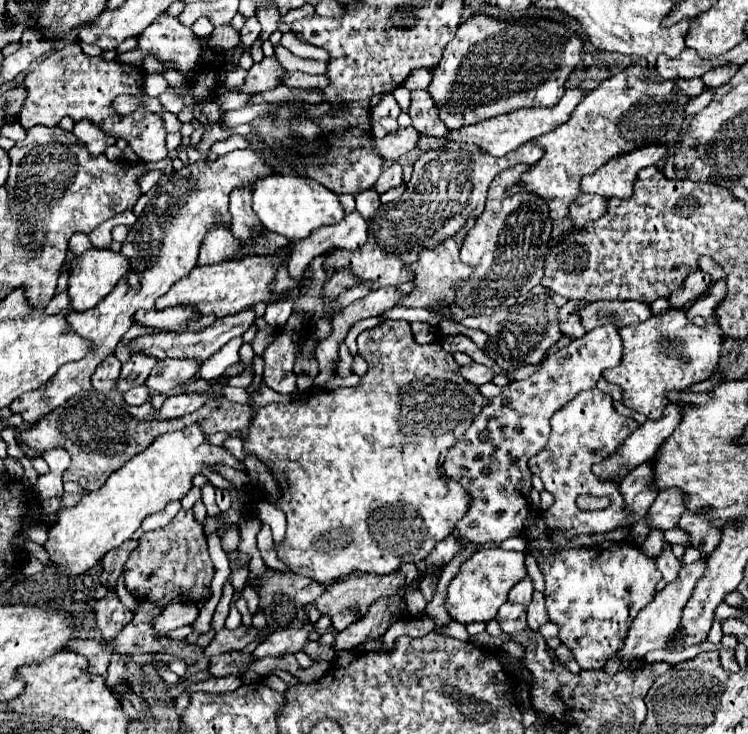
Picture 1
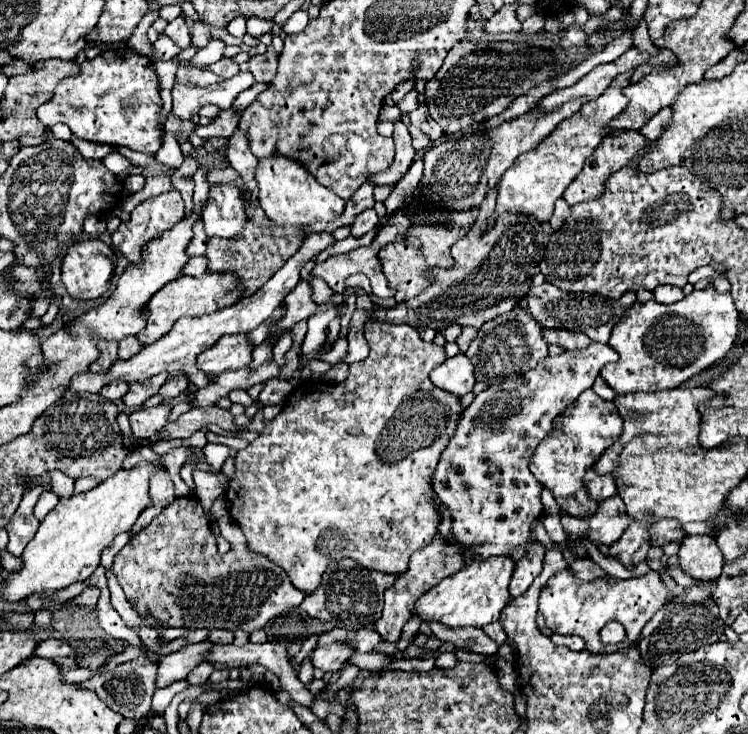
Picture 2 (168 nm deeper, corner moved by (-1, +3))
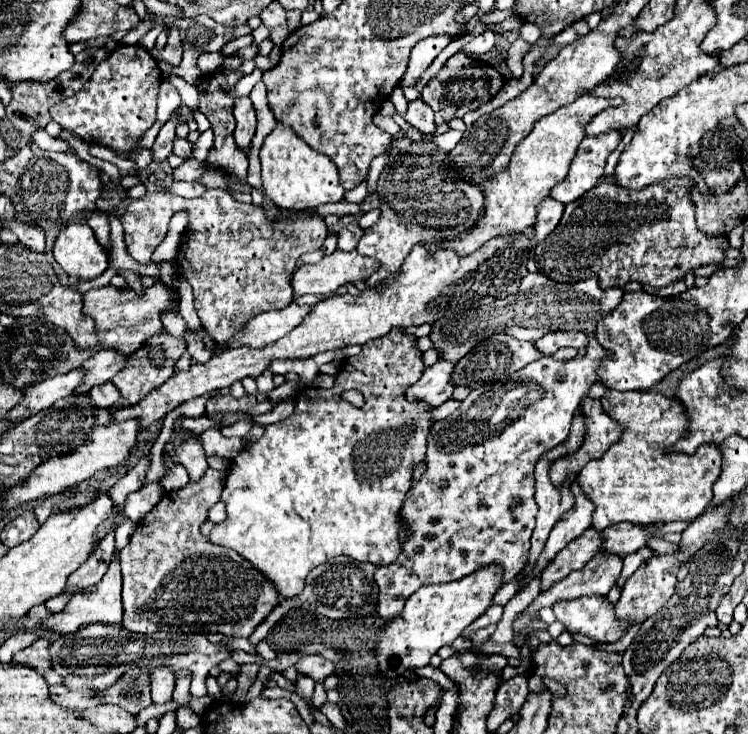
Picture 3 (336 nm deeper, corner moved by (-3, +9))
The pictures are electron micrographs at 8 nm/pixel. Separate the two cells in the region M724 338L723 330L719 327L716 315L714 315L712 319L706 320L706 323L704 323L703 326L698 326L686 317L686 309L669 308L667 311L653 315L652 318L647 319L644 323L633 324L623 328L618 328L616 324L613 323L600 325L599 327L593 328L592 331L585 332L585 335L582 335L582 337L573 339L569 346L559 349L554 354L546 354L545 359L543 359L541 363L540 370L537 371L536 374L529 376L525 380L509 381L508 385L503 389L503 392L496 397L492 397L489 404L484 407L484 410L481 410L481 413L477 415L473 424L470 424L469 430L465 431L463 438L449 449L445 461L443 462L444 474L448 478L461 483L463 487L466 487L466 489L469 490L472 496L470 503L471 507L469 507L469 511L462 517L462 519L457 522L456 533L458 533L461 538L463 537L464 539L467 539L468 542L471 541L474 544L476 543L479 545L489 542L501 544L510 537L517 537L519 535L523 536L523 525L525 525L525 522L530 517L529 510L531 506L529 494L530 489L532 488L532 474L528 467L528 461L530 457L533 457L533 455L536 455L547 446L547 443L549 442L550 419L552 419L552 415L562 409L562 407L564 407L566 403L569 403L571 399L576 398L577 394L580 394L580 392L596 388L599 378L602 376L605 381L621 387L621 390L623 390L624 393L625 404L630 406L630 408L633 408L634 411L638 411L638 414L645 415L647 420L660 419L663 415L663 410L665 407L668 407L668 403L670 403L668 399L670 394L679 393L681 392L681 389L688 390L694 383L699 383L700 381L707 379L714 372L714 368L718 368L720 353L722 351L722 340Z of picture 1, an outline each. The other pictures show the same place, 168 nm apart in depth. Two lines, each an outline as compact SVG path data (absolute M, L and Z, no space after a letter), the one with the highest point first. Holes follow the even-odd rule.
M669 308L667 311L653 315L644 323L638 323L620 328L621 340L623 342L623 356L617 367L605 369L602 377L605 381L621 387L624 393L626 405L645 415L647 420L660 419L663 410L668 407L668 396L679 393L681 389L689 389L694 383L707 379L718 368L720 353L722 351L722 340L725 338L723 330L719 327L716 315L706 320L703 326L695 325L686 317L686 309Z
M608 323L595 327L585 335L573 339L567 347L554 354L546 354L536 374L521 381L509 381L503 392L492 397L484 410L477 415L463 438L449 449L443 470L445 476L461 483L469 490L471 507L457 522L456 533L468 542L483 545L489 542L501 544L510 537L523 536L525 522L530 517L529 494L532 488L532 474L528 467L530 457L542 451L549 442L550 419L580 392L596 388L605 369L617 367L623 356L623 342L620 328Z

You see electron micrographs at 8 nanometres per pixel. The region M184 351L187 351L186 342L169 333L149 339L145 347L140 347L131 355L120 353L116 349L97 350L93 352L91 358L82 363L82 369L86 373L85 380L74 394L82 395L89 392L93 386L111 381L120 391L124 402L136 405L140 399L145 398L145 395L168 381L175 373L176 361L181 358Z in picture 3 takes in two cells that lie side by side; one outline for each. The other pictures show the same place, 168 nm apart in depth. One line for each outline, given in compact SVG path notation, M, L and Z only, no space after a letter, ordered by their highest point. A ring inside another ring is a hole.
M169 333L151 338L145 343L145 347L140 347L135 354L129 355L128 363L111 378L111 382L120 391L124 402L136 405L145 395L168 381L175 373L176 361L181 358L184 351L187 351L186 342Z
M100 349L93 352L92 357L82 363L82 369L86 373L85 380L74 394L82 395L89 392L93 386L111 381L111 378L124 368L125 363L128 363L128 358L129 355L116 349Z

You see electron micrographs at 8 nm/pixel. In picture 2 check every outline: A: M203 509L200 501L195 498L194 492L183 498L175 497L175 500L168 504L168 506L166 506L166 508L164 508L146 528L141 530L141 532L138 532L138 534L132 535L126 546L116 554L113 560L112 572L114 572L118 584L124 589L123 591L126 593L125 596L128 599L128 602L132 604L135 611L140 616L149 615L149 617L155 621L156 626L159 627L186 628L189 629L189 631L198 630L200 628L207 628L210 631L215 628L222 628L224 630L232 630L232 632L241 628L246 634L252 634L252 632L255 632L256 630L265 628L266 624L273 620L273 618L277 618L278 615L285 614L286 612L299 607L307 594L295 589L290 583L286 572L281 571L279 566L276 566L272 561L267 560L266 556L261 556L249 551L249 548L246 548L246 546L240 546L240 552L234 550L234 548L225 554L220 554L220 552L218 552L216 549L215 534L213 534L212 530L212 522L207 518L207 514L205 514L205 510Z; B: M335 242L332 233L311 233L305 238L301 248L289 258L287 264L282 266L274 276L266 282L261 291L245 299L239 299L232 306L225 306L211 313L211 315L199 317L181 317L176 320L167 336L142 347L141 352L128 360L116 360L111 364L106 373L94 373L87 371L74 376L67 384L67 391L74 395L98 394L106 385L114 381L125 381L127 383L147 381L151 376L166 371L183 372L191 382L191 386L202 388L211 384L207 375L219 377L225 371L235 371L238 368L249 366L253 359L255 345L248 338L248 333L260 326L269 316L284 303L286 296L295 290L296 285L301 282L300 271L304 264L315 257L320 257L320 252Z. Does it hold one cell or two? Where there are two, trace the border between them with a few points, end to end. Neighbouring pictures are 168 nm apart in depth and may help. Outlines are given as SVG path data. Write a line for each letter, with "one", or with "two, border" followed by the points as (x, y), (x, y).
A: one
B: two, border (246, 333), (239, 332), (222, 335), (195, 359), (196, 365), (206, 375)

